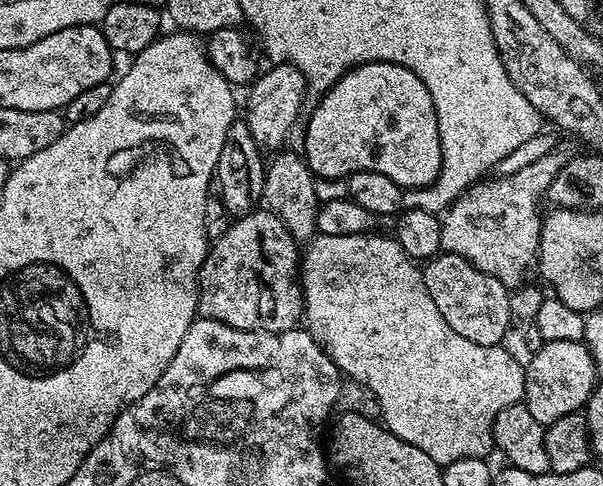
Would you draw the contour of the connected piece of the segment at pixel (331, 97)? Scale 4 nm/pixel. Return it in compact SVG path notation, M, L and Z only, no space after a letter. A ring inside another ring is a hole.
M367 62L348 70L330 91L322 95L319 107L307 122L307 139L301 147L307 166L316 179L323 177L346 179L347 175L362 170L381 172L389 180L407 188L423 188L435 181L441 168L441 140L435 119L429 88L409 68L392 62Z

